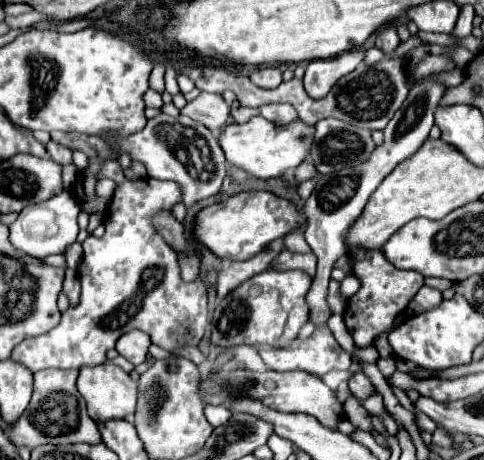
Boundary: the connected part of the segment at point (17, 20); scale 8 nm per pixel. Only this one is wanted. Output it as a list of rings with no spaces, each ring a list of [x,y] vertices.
[[[29,12],[29,14],[21,14],[21,16],[7,16],[5,22],[9,28],[27,28],[35,22],[41,22],[41,20],[49,20],[47,16],[39,14],[39,12]]]

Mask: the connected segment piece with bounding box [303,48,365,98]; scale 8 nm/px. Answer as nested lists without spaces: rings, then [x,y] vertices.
[[[355,48],[349,52],[343,52],[337,58],[329,60],[313,60],[309,62],[305,76],[303,76],[303,86],[309,96],[313,98],[323,98],[331,86],[345,74],[353,72],[365,58],[365,50]]]

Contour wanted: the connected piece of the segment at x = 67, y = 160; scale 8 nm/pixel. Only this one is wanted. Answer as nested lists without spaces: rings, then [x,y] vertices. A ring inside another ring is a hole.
[[[53,140],[47,144],[47,152],[49,152],[49,158],[51,160],[55,160],[59,166],[69,166],[69,164],[73,164],[73,154],[71,154],[71,150],[69,148],[65,148],[65,146],[61,146],[61,144],[55,144]]]

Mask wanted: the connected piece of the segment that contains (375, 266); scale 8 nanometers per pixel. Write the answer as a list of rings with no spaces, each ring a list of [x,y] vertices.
[[[351,250],[349,256],[353,258],[353,274],[361,280],[361,288],[355,296],[349,298],[343,320],[355,340],[355,346],[365,348],[375,340],[375,336],[387,332],[393,320],[409,306],[409,302],[423,286],[423,276],[419,272],[395,268],[385,260],[381,250]]]

